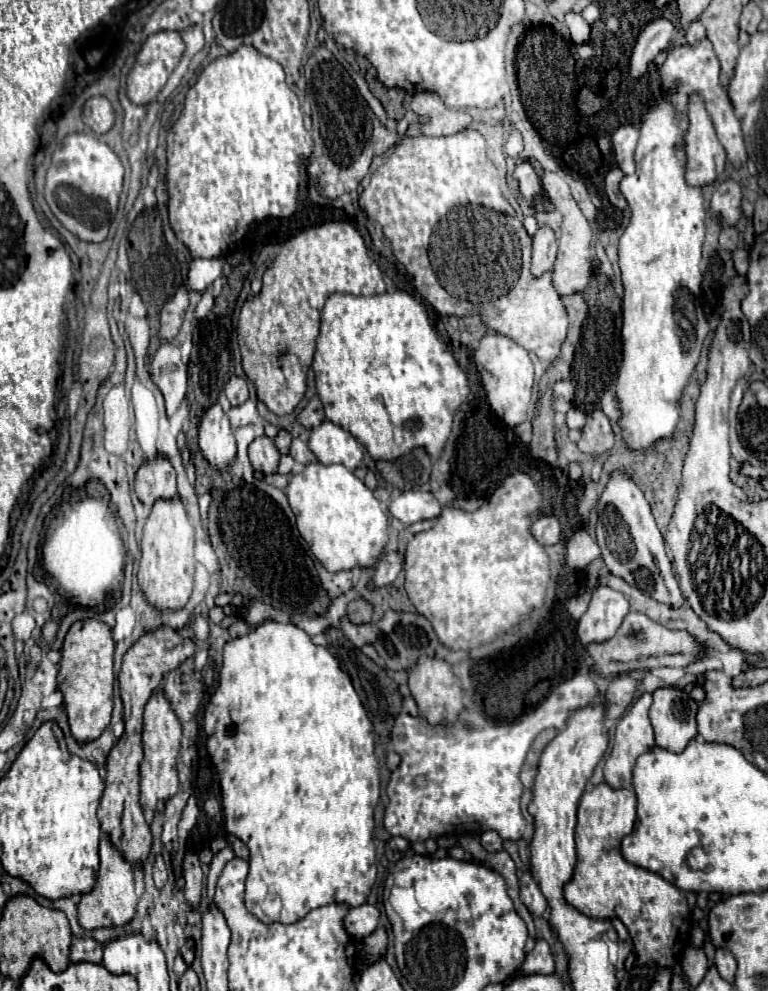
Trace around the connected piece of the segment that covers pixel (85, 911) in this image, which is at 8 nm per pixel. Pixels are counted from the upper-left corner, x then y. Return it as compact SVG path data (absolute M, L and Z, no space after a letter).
M107 835L99 843L99 857L101 857L101 869L97 875L97 883L91 893L85 893L81 897L81 903L77 905L79 911L79 925L87 931L99 929L99 927L121 927L127 925L137 907L137 895L135 895L135 883L133 883L133 867L113 849Z

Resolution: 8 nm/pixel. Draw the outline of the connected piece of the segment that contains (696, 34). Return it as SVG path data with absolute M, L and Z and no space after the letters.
M699 19L691 21L689 31L687 31L687 43L693 45L693 43L697 43L697 41L703 39L703 37L705 37L705 27L701 25L701 21L699 21Z

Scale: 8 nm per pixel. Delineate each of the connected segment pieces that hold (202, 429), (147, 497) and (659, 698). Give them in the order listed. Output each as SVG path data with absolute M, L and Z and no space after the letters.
M211 405L201 419L199 425L199 447L209 461L209 465L217 471L233 465L237 457L237 443L235 435L231 433L229 419L223 413L221 405Z
M165 457L145 461L135 477L135 493L143 505L153 505L159 499L177 497L177 481L171 463Z
M659 687L653 691L649 719L655 731L655 743L667 751L681 753L697 735L697 701L677 687Z

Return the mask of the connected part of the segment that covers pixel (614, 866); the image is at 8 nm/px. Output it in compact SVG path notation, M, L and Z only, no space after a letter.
M599 783L583 793L575 827L577 867L573 879L565 885L565 901L593 919L619 917L635 943L637 965L671 967L689 945L691 911L685 895L675 885L623 859L619 847L621 839L635 827L635 807L633 789L613 789L607 783Z

